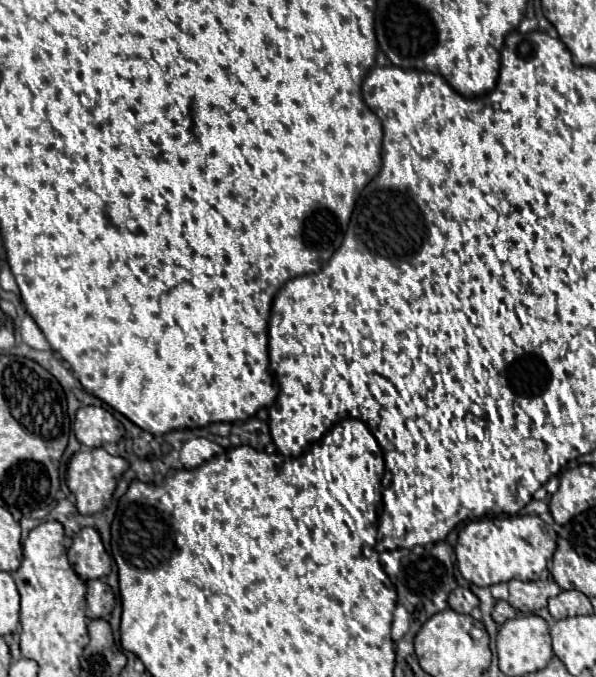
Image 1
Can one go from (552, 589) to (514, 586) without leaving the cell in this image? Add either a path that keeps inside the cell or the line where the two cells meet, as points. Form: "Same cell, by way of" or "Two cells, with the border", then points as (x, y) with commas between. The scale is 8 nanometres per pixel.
Same cell, by way of (540, 599), (518, 594)

